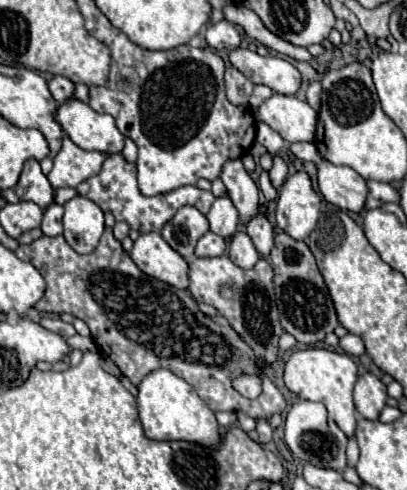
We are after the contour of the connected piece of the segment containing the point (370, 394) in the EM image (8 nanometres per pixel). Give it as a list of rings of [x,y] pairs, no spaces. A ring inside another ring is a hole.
[[[364,373],[358,377],[354,385],[354,405],[358,413],[366,419],[378,419],[388,399],[386,385],[372,373]]]

